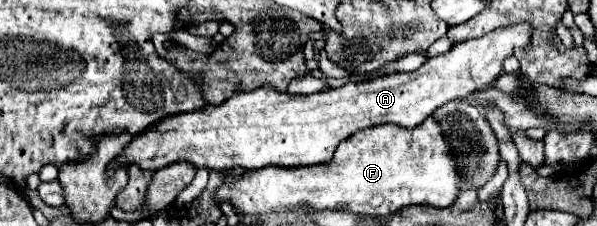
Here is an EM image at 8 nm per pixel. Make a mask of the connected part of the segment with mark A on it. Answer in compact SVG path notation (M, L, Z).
M517 23L507 25L501 29L495 29L479 39L469 39L463 43L453 45L445 55L427 59L425 65L411 73L393 73L379 79L373 79L369 83L349 83L339 89L327 89L313 95L289 95L279 93L275 89L259 87L249 93L235 93L227 101L215 107L203 107L189 113L179 113L165 117L157 123L157 127L147 129L147 133L137 135L129 147L123 151L123 155L109 165L109 175L117 165L131 165L137 163L145 171L159 171L175 161L189 161L197 169L261 169L267 165L279 165L279 167L301 167L301 165L315 165L315 163L327 163L333 159L333 153L341 141L355 135L357 131L363 131L367 127L377 127L385 123L399 125L403 129L415 129L427 115L431 115L435 109L445 105L453 99L463 99L471 95L473 91L485 89L501 75L501 63L505 57L513 55L515 47L529 45L531 39L531 25L529 23Z

